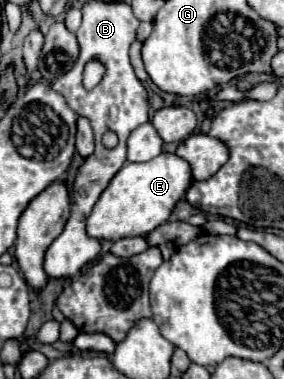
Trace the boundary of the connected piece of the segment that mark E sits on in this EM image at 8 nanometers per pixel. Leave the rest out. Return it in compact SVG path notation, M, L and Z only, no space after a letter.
M161 153L159 157L145 161L145 163L125 163L117 175L111 179L107 189L101 193L99 201L95 203L89 219L87 219L87 235L93 239L107 239L107 241L119 241L123 237L137 237L137 235L149 235L155 227L163 225L175 203L183 197L187 187L191 185L191 169L185 159L179 159L175 153Z

